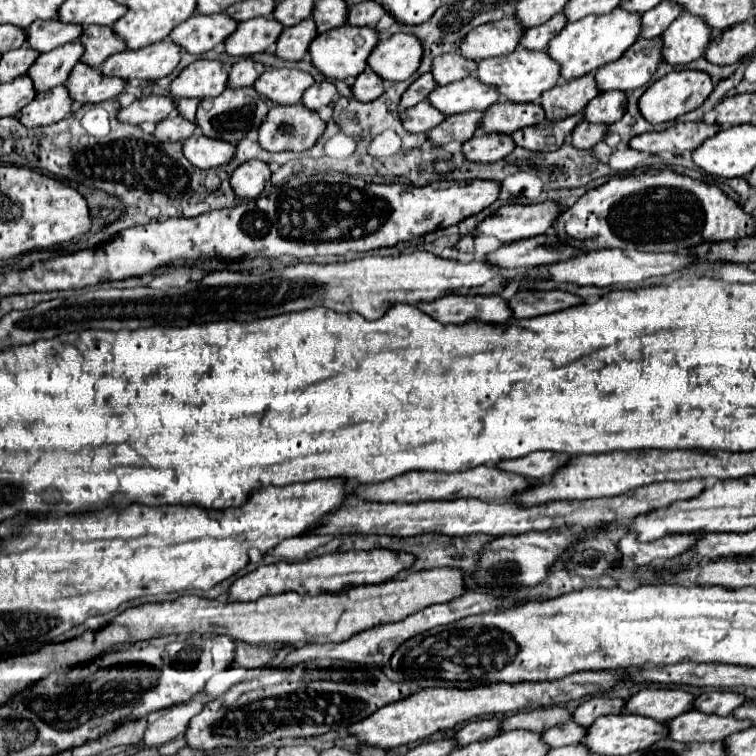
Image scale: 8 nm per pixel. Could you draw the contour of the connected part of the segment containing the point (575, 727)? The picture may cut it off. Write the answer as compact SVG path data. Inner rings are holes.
M569 720L565 724L557 724L557 726L549 728L549 730L545 730L543 740L551 748L559 748L559 746L569 746L569 744L581 744L585 734L587 734L587 728L583 728L577 722Z

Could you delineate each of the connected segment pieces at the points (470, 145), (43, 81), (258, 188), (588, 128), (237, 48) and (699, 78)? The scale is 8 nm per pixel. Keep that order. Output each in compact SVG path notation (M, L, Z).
M477 134L463 144L463 154L473 162L497 162L509 156L513 148L515 142L509 134Z
M69 42L51 52L45 52L37 58L37 62L29 68L29 76L33 78L33 86L37 92L51 90L59 84L65 84L73 66L81 60L85 48L81 42Z
M253 158L249 162L243 162L231 176L231 186L237 196L241 198L255 198L263 192L265 184L271 178L271 168L267 162Z
M583 120L575 126L571 144L585 150L585 148L593 148L597 142L605 140L605 136L607 136L607 124L591 124L591 122Z
M273 16L239 22L237 30L225 42L225 52L233 56L253 56L257 52L265 52L267 48L275 46L281 30L285 30L283 24Z
M675 70L645 90L645 94L639 100L639 108L641 108L641 114L645 120L649 120L653 124L667 122L667 120L675 120L681 114L687 114L687 112L699 108L711 92L713 92L713 80L707 72L701 72L701 70L679 70L677 72Z

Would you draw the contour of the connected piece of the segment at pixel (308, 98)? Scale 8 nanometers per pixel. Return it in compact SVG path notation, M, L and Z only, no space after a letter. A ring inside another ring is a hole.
M323 80L323 82L317 82L317 84L313 84L311 88L307 88L305 94L303 94L303 98L301 98L301 102L303 102L309 110L311 110L311 108L313 108L313 110L319 110L321 106L333 102L335 92L337 92L335 84L329 82L329 80Z

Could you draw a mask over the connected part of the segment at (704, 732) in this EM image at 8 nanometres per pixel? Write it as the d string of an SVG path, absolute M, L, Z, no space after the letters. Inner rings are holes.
M689 710L667 722L667 726L669 726L669 738L677 742L715 742L715 740L725 740L727 736L741 732L745 728L751 728L753 722L739 720L733 714L717 716L699 710Z

